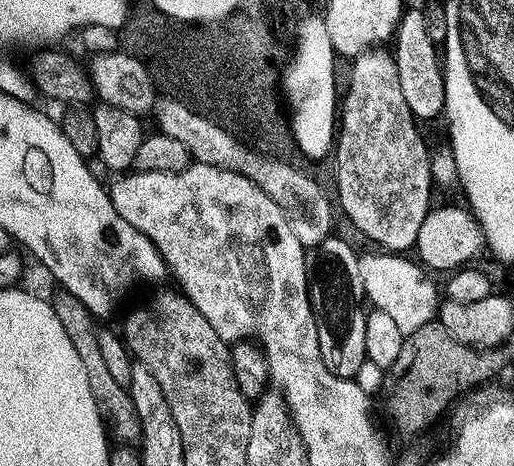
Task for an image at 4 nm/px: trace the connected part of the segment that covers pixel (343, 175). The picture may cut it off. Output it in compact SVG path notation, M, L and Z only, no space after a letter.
M391 50L364 51L351 60L352 72L348 75L348 92L343 92L342 106L338 111L338 134L334 139L336 155L336 191L340 194L343 214L381 248L392 253L404 253L415 248L418 229L433 206L432 157L430 147L420 136L421 124L410 113L406 97L402 94L402 81L398 81L396 56Z

